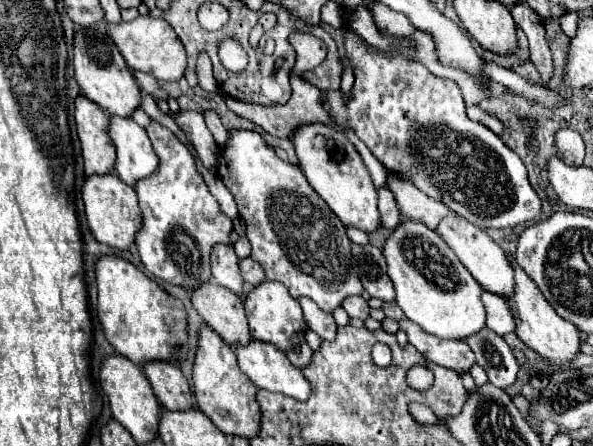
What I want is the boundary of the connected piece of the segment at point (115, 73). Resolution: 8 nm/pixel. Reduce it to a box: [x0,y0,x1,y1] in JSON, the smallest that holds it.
[74,25,140,117]

